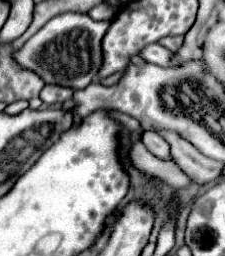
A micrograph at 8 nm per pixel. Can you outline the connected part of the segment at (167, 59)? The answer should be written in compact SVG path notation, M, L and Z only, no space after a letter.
M151 44L151 46L147 46L145 50L141 50L141 56L147 58L147 62L151 62L151 64L169 66L169 64L171 64L171 58L173 58L173 52L167 50L167 48L161 46L161 44Z

